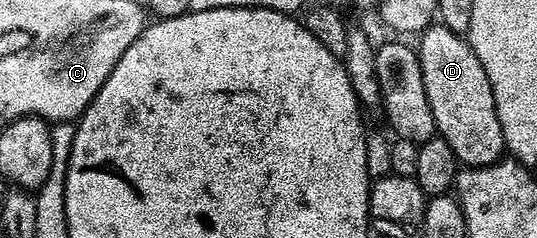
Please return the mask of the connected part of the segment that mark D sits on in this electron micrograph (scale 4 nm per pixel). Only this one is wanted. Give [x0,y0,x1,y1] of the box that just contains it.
[416,23,506,166]

